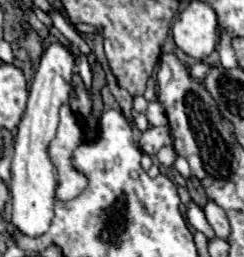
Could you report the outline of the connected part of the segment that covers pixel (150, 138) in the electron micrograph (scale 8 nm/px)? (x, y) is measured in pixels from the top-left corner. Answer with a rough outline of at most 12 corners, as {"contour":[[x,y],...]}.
{"contour":[[148,128],[142,132],[140,148],[154,156],[170,144],[170,130]]}

